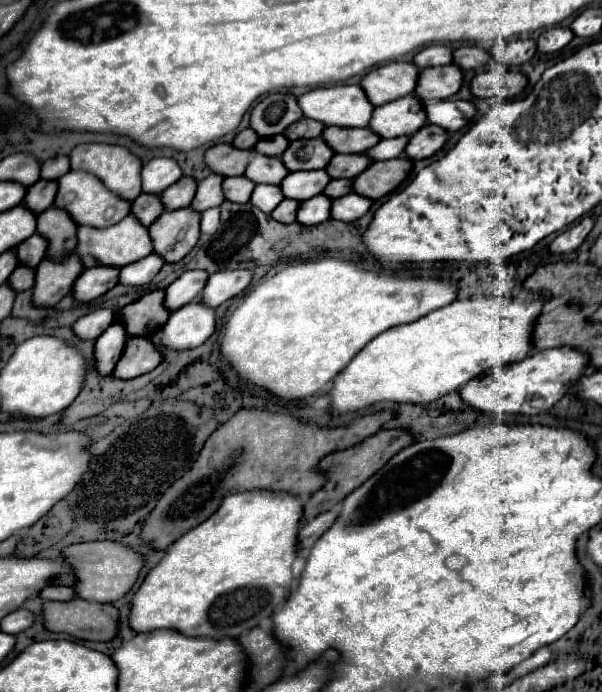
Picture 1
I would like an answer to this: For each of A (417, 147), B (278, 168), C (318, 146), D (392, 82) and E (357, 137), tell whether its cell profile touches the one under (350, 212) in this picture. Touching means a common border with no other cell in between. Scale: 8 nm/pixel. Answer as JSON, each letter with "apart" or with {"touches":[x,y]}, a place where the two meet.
{"A":"apart","B":"apart","C":"apart","D":"apart","E":"apart"}

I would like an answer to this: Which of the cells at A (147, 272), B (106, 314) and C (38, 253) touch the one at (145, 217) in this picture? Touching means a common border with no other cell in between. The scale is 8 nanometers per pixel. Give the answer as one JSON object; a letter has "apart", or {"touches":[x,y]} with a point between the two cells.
{"A":"apart","B":"apart","C":"apart"}

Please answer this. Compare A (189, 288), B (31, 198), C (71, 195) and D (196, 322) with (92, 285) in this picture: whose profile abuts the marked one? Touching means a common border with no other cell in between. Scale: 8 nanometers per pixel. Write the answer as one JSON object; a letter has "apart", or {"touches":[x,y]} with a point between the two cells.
{"A":"apart","B":"apart","C":"apart","D":"apart"}

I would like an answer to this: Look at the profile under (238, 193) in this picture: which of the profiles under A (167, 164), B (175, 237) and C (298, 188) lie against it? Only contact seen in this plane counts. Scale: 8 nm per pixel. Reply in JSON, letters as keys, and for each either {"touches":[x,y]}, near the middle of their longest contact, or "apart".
{"A":"apart","B":"apart","C":"apart"}

